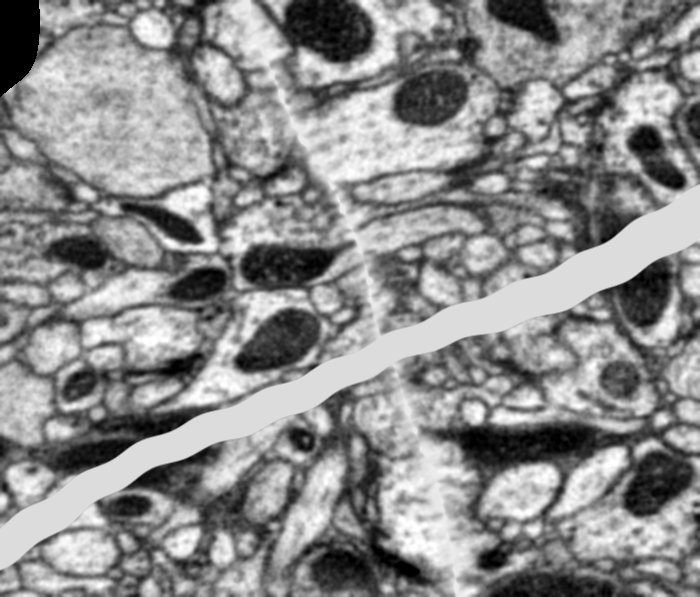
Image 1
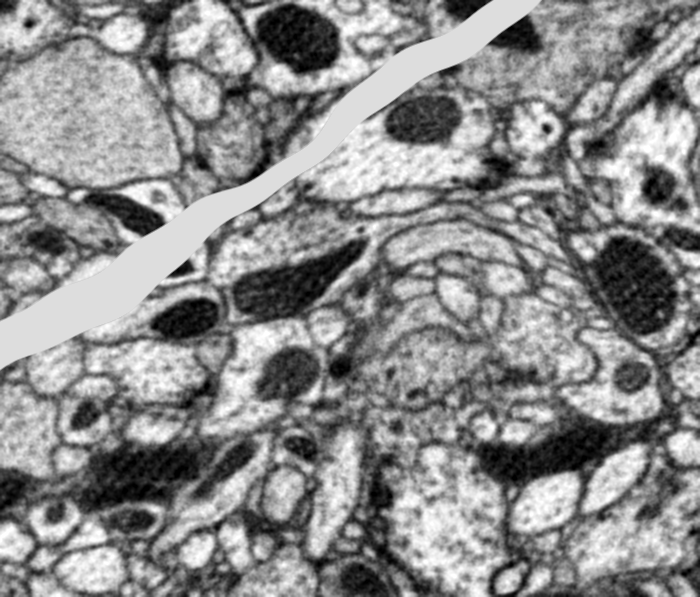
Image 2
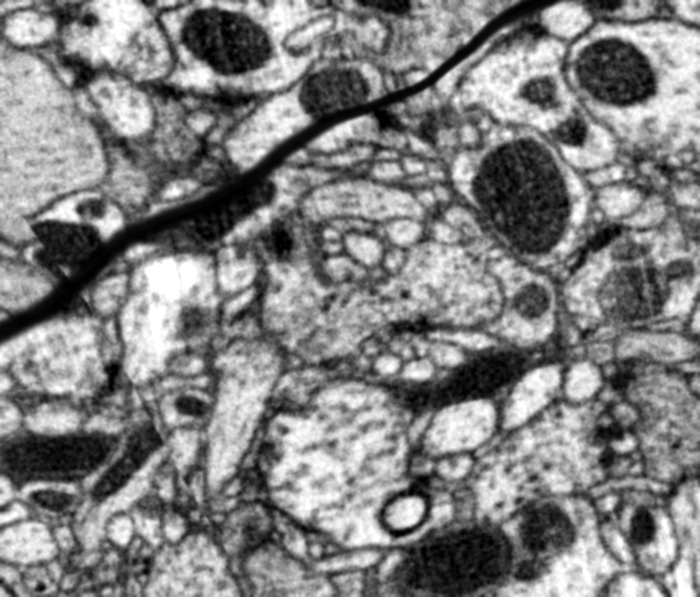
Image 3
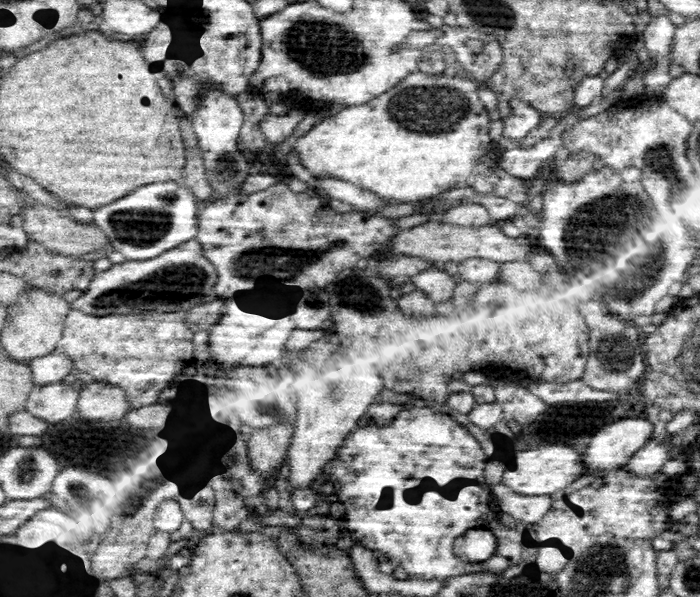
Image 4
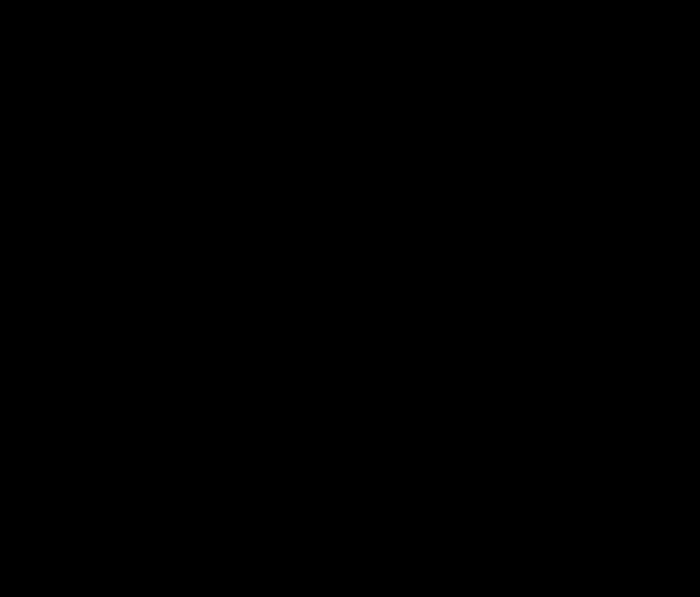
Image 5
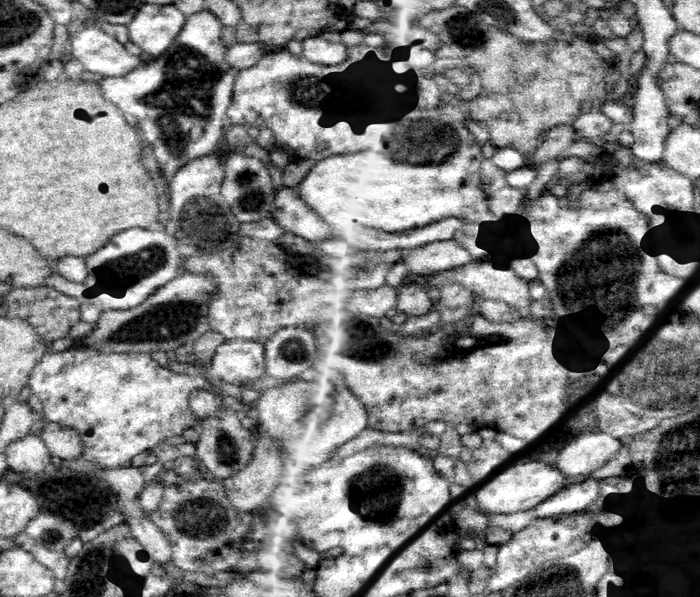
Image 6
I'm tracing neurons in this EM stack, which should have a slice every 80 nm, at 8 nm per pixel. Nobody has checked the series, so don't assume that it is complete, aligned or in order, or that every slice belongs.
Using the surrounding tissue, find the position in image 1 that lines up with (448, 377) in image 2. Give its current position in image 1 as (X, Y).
(439, 367)

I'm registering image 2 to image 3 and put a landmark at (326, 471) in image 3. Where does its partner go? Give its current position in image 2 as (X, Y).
(438, 533)

